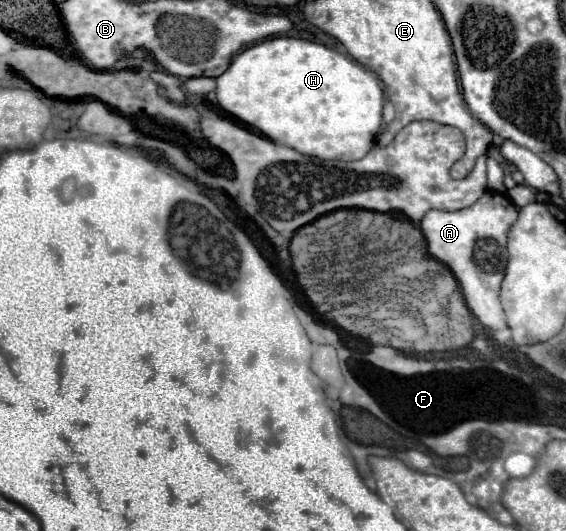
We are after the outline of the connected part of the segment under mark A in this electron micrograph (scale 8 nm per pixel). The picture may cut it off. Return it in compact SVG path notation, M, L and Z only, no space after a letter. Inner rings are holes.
M484 193L472 207L460 211L428 211L420 223L422 233L428 241L428 251L442 263L450 267L454 277L462 287L464 301L468 309L478 317L478 321L488 329L504 329L504 309L500 303L500 283L504 279L504 269L508 263L506 237L508 229L516 221L518 209L502 193Z

